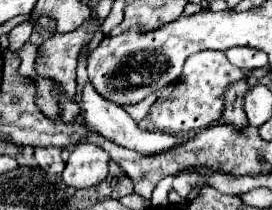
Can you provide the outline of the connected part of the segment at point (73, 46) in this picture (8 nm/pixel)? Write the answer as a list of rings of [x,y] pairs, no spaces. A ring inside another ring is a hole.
[[[86,19],[78,29],[70,33],[54,33],[40,47],[40,59],[36,61],[36,71],[42,77],[54,77],[62,83],[70,97],[76,95],[76,68],[78,53],[84,45],[88,45],[100,25],[100,19]],[[46,63],[46,67],[42,67]]]

